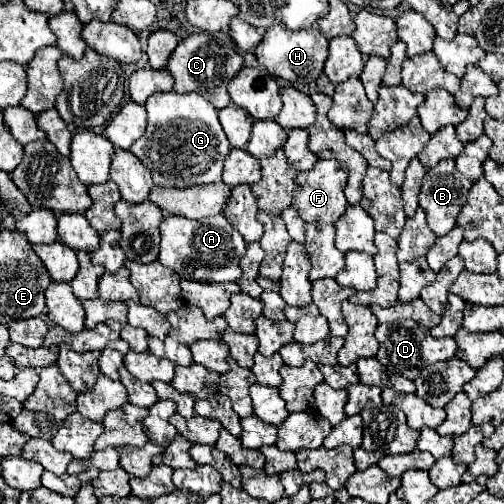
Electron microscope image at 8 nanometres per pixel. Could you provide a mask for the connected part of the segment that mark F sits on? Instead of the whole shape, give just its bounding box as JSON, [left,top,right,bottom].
[293,160,347,224]

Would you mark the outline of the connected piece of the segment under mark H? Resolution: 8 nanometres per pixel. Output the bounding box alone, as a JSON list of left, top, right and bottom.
[255,24,327,86]

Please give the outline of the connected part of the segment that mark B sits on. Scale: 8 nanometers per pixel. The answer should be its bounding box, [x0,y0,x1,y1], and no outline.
[419,160,473,236]

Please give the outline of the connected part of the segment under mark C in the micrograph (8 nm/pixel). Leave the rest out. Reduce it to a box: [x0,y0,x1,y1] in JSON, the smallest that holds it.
[167,32,243,110]

